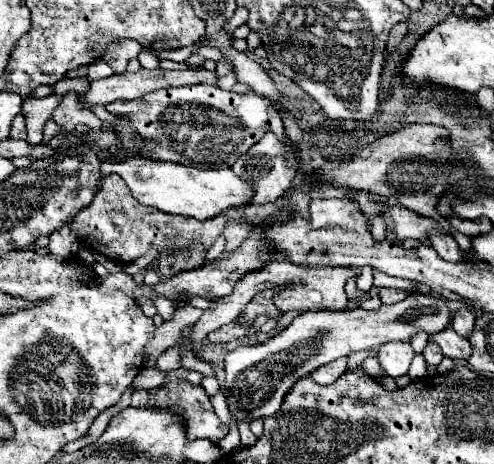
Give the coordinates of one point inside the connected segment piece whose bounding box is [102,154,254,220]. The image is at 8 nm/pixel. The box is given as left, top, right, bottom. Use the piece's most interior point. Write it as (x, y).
(170, 187)

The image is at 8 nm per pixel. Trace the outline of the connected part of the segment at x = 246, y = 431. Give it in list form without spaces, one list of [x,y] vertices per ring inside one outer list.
[[[240,422],[238,425],[239,433],[240,433],[240,442],[244,447],[253,446],[256,442],[256,437],[251,432],[249,428],[249,424],[246,422]]]

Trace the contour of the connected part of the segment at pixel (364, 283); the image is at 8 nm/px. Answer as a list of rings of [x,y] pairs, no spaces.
[[[364,266],[362,268],[362,274],[356,280],[356,286],[358,286],[360,292],[368,292],[372,288],[372,274],[374,274],[372,266]]]

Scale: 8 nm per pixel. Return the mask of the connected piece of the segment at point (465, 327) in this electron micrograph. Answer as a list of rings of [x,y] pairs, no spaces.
[[[464,306],[464,308],[460,308],[460,310],[454,314],[454,318],[452,318],[452,328],[454,328],[460,336],[468,338],[468,336],[472,334],[472,330],[474,330],[474,322],[476,322],[474,312]]]

